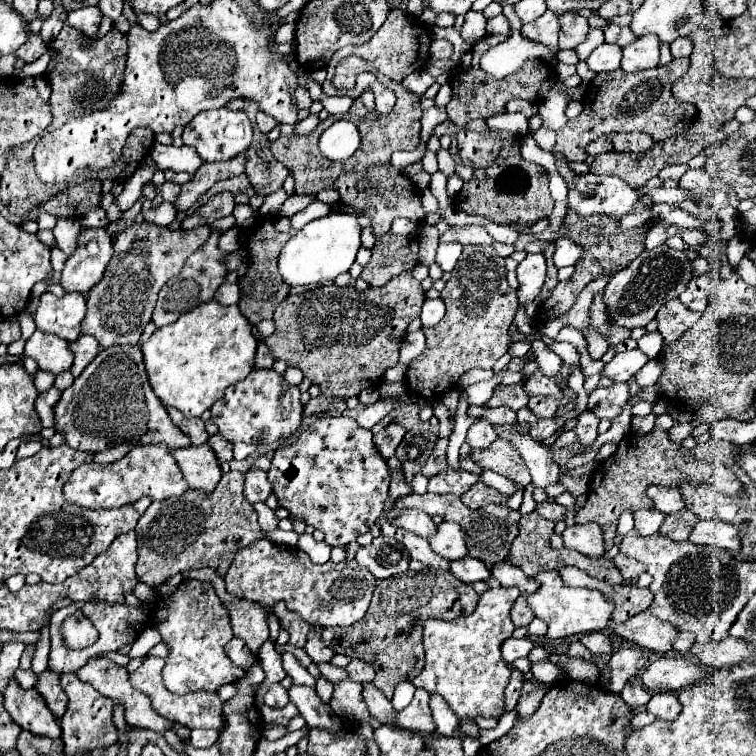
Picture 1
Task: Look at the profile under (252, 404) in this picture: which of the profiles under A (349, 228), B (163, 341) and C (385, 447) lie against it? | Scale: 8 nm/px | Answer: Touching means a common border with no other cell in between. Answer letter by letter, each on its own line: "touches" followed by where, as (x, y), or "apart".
A: apart
B: touches (230, 386)
C: apart

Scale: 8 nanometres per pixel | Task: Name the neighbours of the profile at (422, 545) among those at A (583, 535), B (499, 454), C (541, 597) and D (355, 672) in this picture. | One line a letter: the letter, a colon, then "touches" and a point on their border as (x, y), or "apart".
A: apart
B: apart
C: apart
D: apart

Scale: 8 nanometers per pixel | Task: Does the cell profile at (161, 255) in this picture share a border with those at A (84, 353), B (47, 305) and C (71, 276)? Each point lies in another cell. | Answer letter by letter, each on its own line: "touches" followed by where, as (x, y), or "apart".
A: touches (92, 336)
B: touches (85, 314)
C: touches (105, 267)

